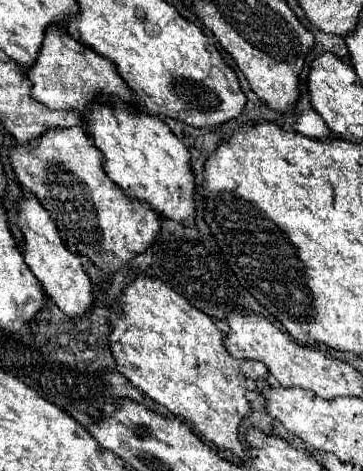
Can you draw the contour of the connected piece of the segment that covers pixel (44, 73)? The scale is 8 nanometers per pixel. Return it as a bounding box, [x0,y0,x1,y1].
[25,24,137,112]

